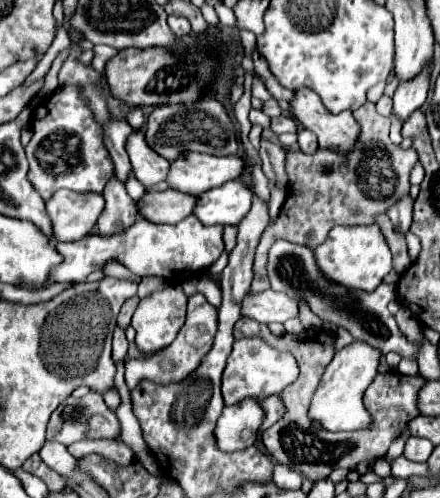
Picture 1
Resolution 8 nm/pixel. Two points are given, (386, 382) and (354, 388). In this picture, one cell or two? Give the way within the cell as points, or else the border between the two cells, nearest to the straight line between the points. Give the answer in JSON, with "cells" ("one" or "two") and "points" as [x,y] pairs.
{"cells":"two","points":[[370,426],[372,419],[367,409],[365,409],[363,395],[378,374]]}

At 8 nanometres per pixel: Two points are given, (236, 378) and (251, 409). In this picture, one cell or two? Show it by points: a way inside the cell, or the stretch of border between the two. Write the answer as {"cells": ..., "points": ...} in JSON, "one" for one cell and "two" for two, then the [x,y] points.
{"cells":"two","points":[[224,406],[236,405],[237,403],[239,403],[240,400],[243,400],[245,399],[245,397],[248,396],[255,396],[257,399],[262,400]]}

